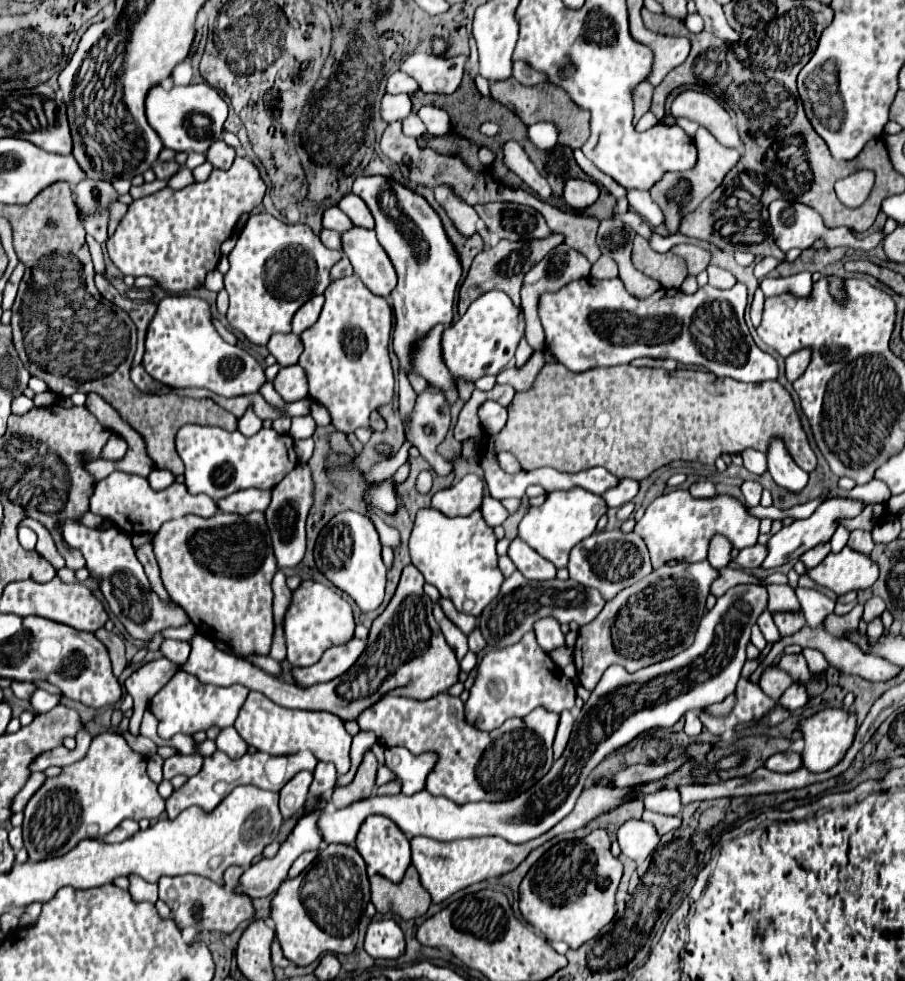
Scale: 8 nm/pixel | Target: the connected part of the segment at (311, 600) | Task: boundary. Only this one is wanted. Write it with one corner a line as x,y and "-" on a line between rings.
303,581
299,589
293,591
291,595
291,605
287,607
287,619
283,621
285,629
285,639
287,639
287,661
293,667
309,667
315,665
321,655
335,645
341,645
354,637
356,623
351,607
341,595
337,595
333,589
317,583
317,581

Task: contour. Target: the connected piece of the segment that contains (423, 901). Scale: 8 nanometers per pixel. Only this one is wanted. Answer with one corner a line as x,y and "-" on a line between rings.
409,865
401,883
387,881
387,877
373,875
371,883
371,901
379,913
395,913
403,919
415,919
425,915
431,905
427,889
419,883
417,869

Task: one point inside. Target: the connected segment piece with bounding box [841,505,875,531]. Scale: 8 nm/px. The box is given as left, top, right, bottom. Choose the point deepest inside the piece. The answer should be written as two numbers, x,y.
863,521

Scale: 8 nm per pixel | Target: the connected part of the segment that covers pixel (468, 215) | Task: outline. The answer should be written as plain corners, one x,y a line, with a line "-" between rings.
447,185
435,187
435,199
445,207
447,215
453,219
453,223
457,225
457,229
463,235
475,233
475,223
477,223
479,215
471,205
467,205
465,201
459,201
459,197
455,197
455,193
451,193
451,189
447,189

